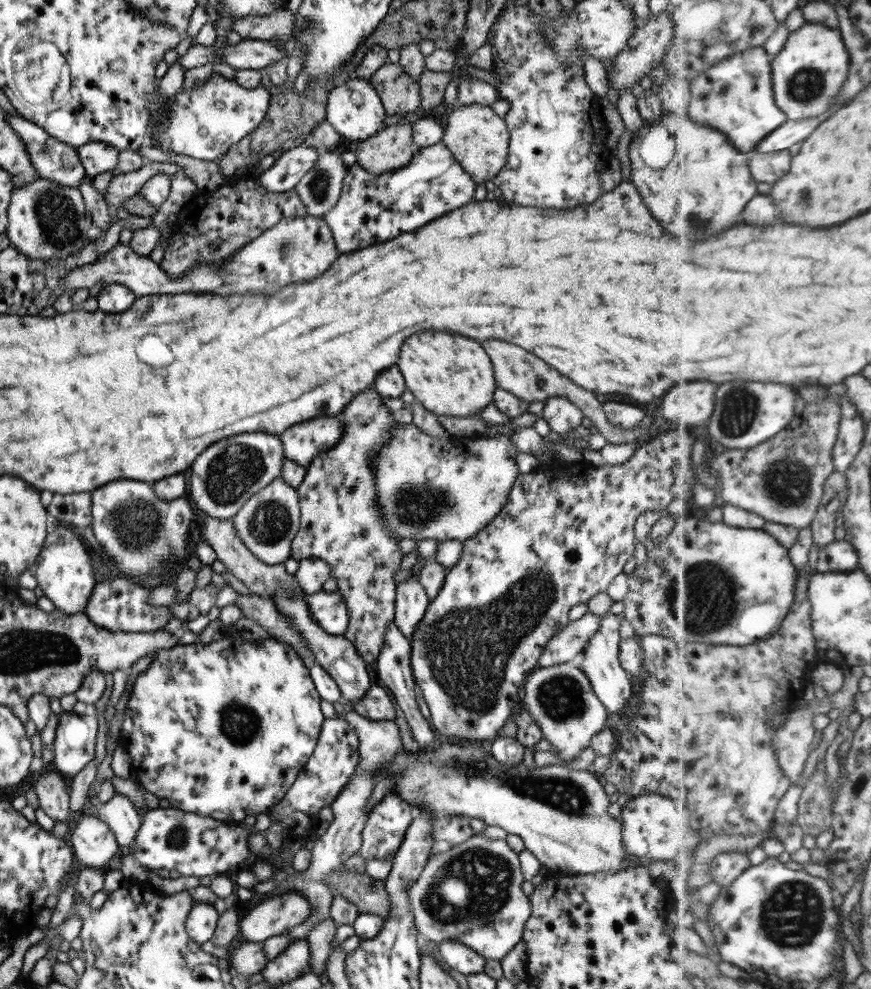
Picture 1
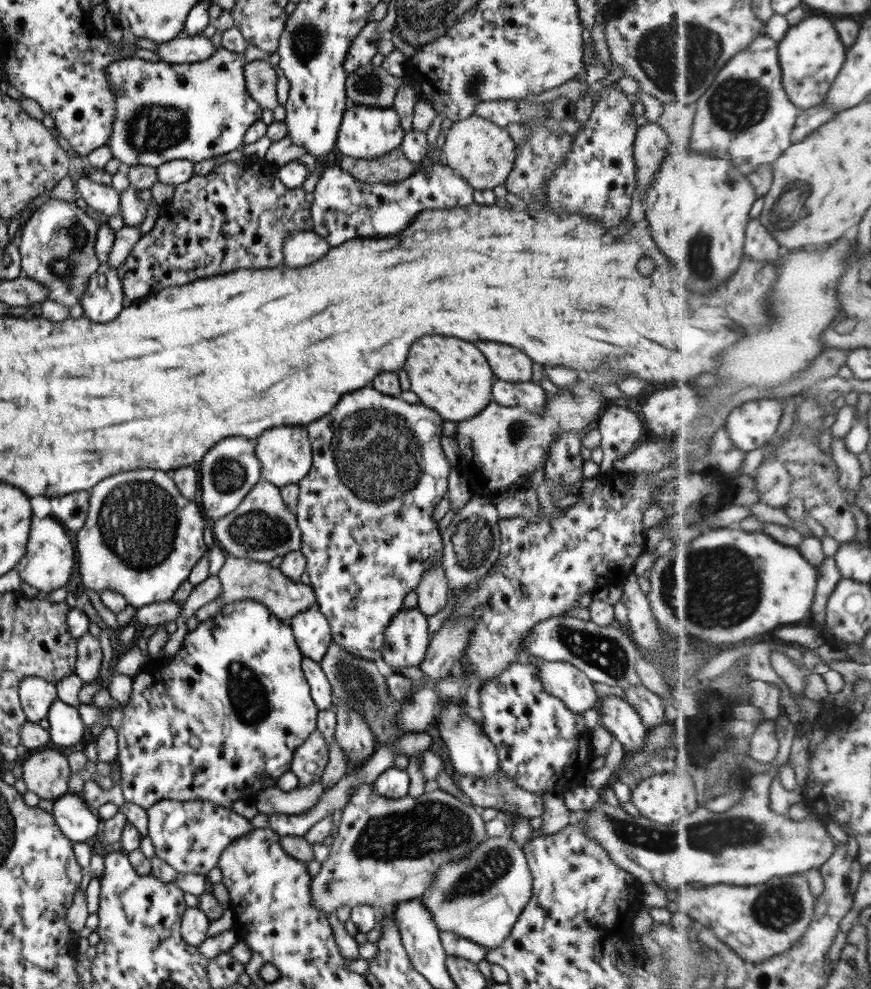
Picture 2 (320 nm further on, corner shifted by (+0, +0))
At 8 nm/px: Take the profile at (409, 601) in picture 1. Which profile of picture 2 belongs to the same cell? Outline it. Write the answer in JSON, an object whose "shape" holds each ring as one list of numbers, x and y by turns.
{"shape":[[416,607,398,610,384,630,380,659,390,668,418,666,427,650,427,621]]}

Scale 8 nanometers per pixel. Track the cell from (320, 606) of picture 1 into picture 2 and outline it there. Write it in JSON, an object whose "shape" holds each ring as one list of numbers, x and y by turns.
{"shape":[[311,607,286,620,292,630,297,648,305,658,318,662,325,654,327,645,331,641,330,626,325,617]]}

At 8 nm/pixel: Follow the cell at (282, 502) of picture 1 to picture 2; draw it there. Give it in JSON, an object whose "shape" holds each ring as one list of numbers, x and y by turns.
{"shape":[[265,480,257,481,231,512,214,520,212,535,225,554,257,562,268,563,275,556,300,548,296,516,284,505,278,487]]}

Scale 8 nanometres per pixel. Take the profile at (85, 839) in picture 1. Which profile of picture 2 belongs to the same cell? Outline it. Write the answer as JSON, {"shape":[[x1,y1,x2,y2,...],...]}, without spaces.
{"shape":[[63,793,53,801,53,821,65,838,73,843,87,842,98,834,101,821,80,794]]}

